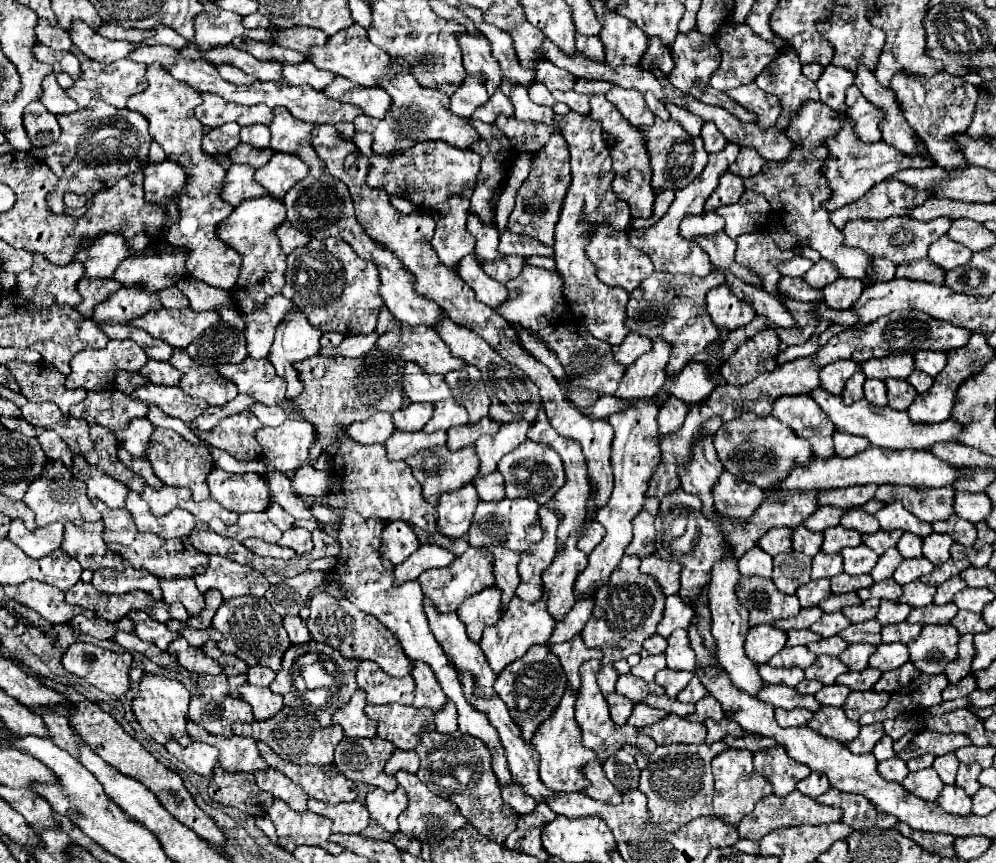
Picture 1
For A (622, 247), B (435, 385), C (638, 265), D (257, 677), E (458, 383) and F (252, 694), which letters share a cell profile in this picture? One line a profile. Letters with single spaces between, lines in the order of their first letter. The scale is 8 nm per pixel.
A C
B
D
E
F

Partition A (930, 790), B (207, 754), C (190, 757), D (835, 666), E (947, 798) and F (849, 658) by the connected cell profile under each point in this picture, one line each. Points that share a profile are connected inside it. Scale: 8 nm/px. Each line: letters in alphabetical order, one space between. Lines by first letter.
A
B C
D
E
F

